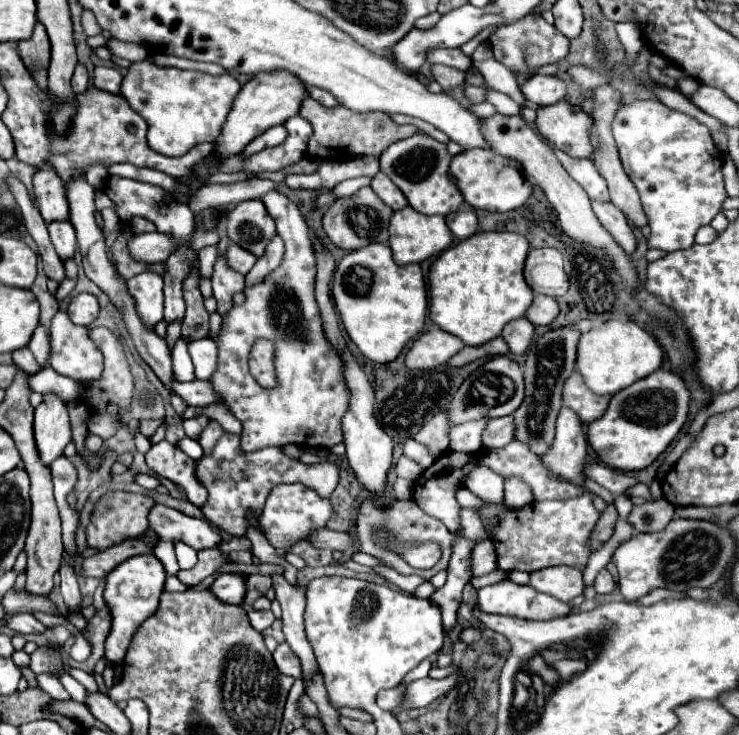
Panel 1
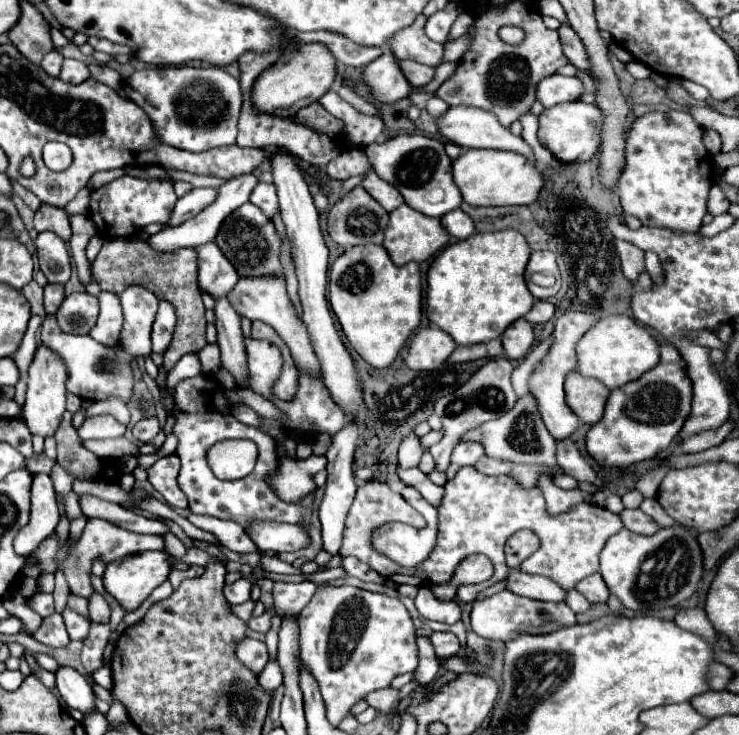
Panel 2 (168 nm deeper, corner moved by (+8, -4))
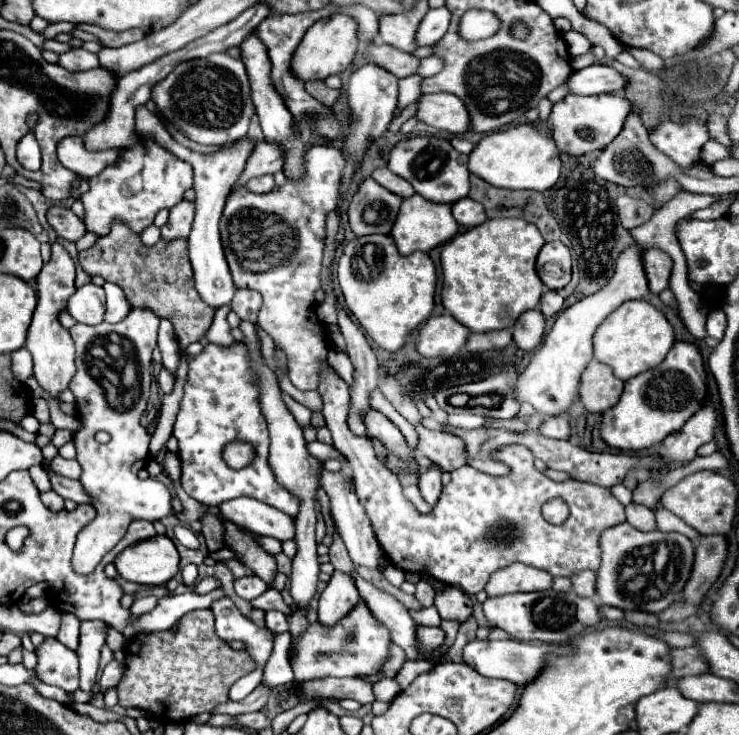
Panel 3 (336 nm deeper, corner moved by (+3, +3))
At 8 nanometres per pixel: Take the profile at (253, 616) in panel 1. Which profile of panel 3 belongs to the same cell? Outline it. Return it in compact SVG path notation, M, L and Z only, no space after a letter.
M268 611L266 613L266 625L274 633L288 633L290 631L290 625L288 625L286 615L280 613L280 611Z

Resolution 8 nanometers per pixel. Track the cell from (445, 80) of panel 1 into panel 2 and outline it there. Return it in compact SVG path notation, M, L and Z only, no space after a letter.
M401 60L401 70L409 78L411 86L425 86L435 76L435 68L433 66L425 66L425 64L417 64L417 62Z

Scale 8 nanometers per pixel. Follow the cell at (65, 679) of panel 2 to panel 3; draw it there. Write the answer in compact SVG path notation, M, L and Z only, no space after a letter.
M46 637L34 653L38 657L34 671L42 683L62 687L70 693L78 689L78 655L72 649L56 637Z

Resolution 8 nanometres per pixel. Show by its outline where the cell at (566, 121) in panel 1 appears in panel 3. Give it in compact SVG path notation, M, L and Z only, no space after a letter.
M566 95L562 101L554 103L552 113L546 121L546 129L556 141L560 153L568 155L584 155L590 151L604 149L624 127L626 117L634 111L634 105L622 95L596 95L596 97L582 97L582 95Z

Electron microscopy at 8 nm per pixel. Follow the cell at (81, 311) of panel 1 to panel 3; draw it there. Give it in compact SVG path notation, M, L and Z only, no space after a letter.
M88 283L76 289L76 293L68 301L68 313L78 321L86 325L98 325L104 321L106 313L106 297L104 289Z

